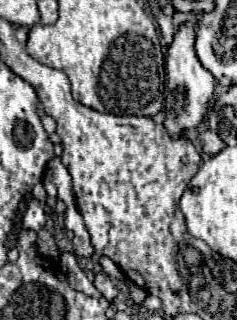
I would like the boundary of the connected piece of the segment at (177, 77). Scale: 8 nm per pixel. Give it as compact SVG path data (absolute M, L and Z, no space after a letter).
M190 22L180 26L180 32L174 34L174 42L168 48L166 54L166 102L164 102L164 128L172 138L182 136L186 130L196 128L208 110L208 104L214 96L214 86L216 80L212 78L212 74L208 74L208 70L204 70L204 66L200 66L200 60L196 58L194 52L194 34L196 34L196 26L192 26Z

